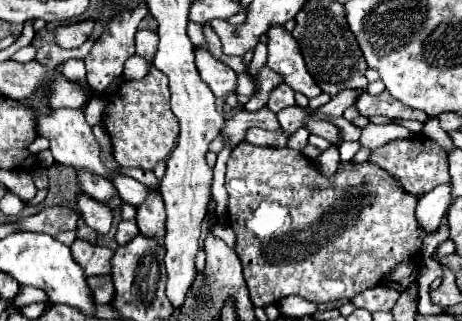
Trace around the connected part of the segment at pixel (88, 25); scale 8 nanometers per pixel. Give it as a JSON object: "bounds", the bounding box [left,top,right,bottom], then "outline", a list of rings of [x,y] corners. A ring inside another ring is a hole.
{"bounds":[56,20,94,48],"outline":[[[84,20],[84,22],[70,24],[70,26],[62,26],[62,28],[56,30],[56,42],[62,48],[78,48],[90,38],[92,30],[94,30],[94,22],[92,20]]]}

